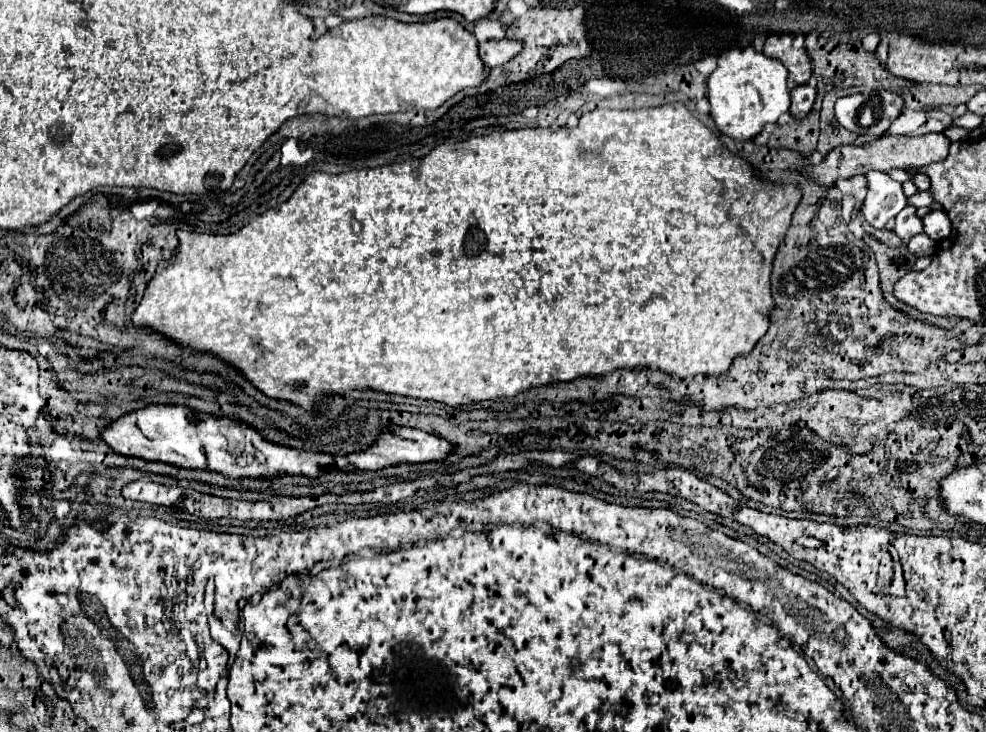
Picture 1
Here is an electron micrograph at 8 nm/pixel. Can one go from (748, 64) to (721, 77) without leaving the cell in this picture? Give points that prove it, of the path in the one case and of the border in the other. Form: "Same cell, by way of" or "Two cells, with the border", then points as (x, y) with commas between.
Same cell, by way of (744, 63)

